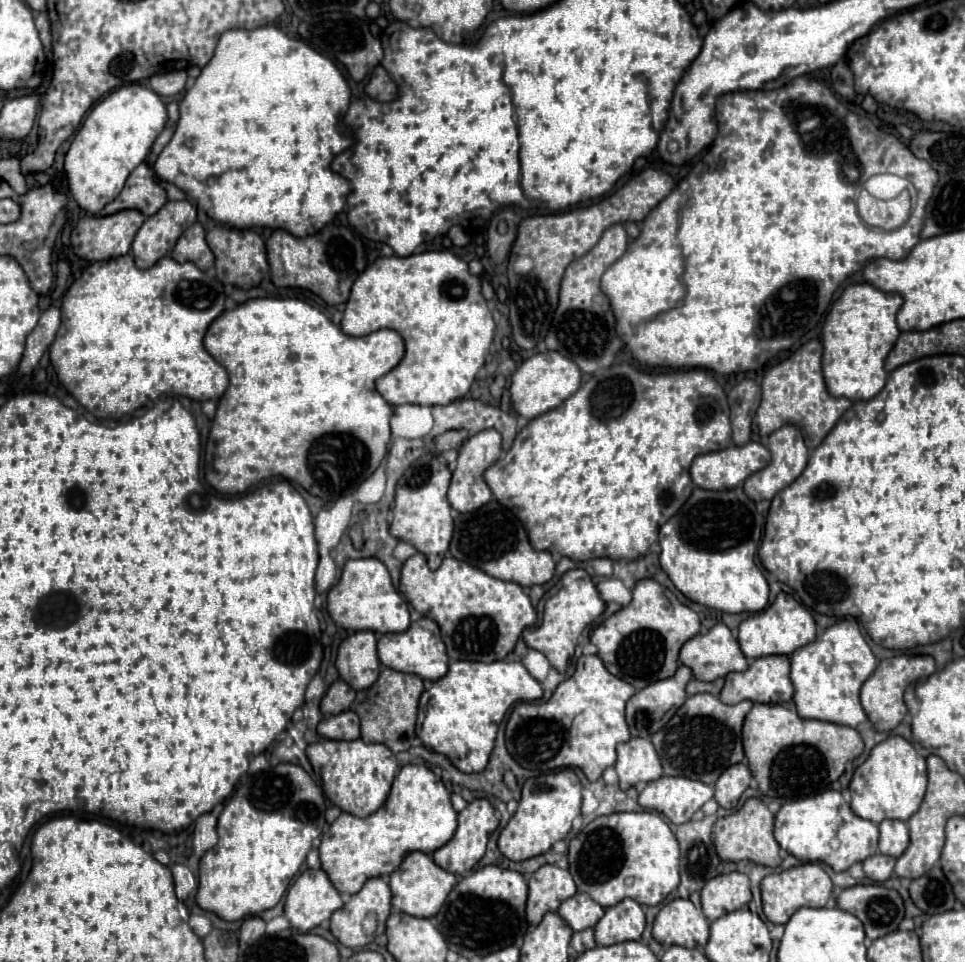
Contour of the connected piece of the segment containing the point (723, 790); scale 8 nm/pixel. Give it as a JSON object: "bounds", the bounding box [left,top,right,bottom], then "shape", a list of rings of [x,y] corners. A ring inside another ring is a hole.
{"bounds":[714,762,752,810],"shape":[[[744,762],[734,764],[734,766],[726,768],[726,772],[722,772],[718,782],[714,784],[714,798],[726,810],[736,808],[740,796],[748,788],[750,780],[752,780],[752,774],[748,770],[748,764],[744,764]]]}

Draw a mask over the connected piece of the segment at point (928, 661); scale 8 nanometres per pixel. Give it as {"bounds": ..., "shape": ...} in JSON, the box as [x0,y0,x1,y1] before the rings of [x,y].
{"bounds":[860,654,936,732],"shape":[[[900,654],[894,658],[884,658],[880,662],[880,666],[876,668],[876,672],[864,682],[864,686],[860,690],[862,708],[866,710],[866,716],[874,724],[874,728],[884,730],[884,732],[894,730],[908,714],[906,704],[904,704],[906,686],[910,686],[922,678],[928,678],[934,672],[936,672],[936,662],[932,656],[904,656],[904,654]]]}

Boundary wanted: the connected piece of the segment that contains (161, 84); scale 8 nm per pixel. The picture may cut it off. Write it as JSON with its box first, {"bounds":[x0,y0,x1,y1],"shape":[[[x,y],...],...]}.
{"bounds":[150,70,186,96],"shape":[[[174,70],[166,74],[158,74],[150,78],[150,88],[158,92],[160,96],[176,96],[184,90],[186,86],[186,72],[184,70]]]}

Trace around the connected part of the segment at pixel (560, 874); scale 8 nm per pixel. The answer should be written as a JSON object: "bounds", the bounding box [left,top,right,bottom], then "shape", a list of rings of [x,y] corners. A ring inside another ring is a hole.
{"bounds":[526,864,576,926],"shape":[[[544,864],[530,878],[530,896],[526,918],[530,926],[538,926],[546,912],[556,912],[558,906],[576,894],[576,884],[568,870],[554,864]]]}

